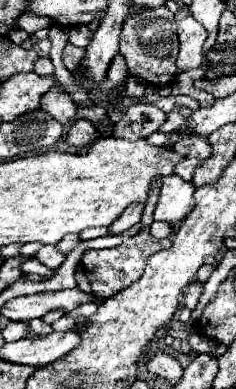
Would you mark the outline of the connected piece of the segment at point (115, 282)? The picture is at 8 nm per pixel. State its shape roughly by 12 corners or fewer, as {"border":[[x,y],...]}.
{"border":[[144,227],[112,249],[82,255],[98,299],[140,279],[148,257],[168,249]]}

